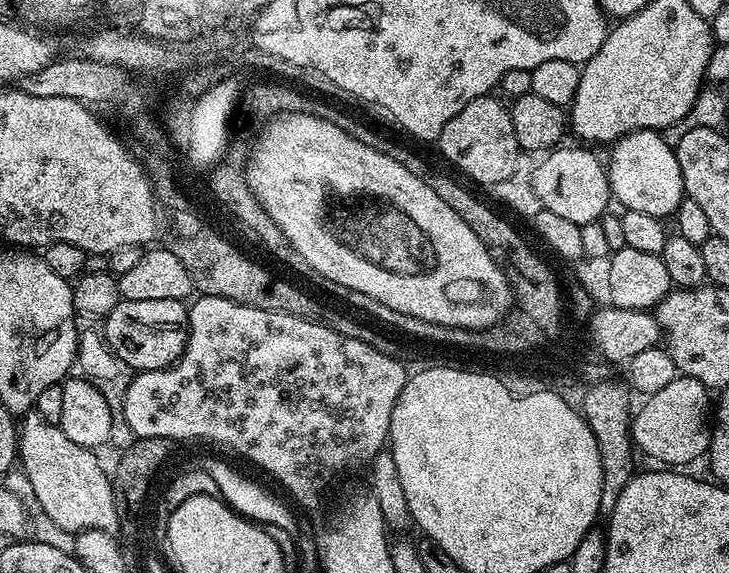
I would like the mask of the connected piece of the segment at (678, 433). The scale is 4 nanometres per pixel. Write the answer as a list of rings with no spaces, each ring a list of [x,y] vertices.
[[[677,375],[669,385],[650,396],[647,405],[631,419],[633,445],[664,466],[684,468],[707,453],[711,433],[706,422],[710,412],[709,389],[696,378]]]

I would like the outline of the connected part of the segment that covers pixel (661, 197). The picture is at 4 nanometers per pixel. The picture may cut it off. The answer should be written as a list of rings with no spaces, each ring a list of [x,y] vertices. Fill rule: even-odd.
[[[643,128],[630,132],[611,145],[612,157],[607,157],[608,186],[611,195],[624,210],[642,210],[650,214],[668,218],[675,213],[681,200],[685,199],[682,170],[678,166],[676,149],[663,140],[659,131]]]

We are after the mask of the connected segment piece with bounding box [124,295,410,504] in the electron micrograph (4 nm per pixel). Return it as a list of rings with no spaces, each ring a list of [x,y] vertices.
[[[197,295],[188,308],[188,341],[184,353],[169,368],[136,372],[133,375],[126,390],[124,417],[126,422],[130,422],[132,433],[141,440],[146,438],[166,438],[185,442],[213,440],[216,444],[225,444],[226,447],[233,448],[238,455],[245,456],[250,463],[257,464],[262,471],[269,472],[298,503],[312,504],[323,494],[327,484],[334,483],[339,476],[344,476],[355,468],[367,469],[376,455],[385,451],[392,431],[392,415],[396,399],[402,394],[404,383],[408,381],[410,375],[409,369],[404,369],[400,362],[397,357],[388,356],[366,342],[358,342],[358,338],[346,338],[346,334],[338,334],[306,318],[278,314],[270,310],[258,310],[254,306],[230,302],[230,298]]]

